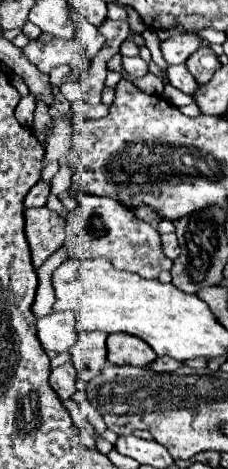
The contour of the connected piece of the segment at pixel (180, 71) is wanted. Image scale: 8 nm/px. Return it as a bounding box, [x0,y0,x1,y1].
[168,63,200,95]

